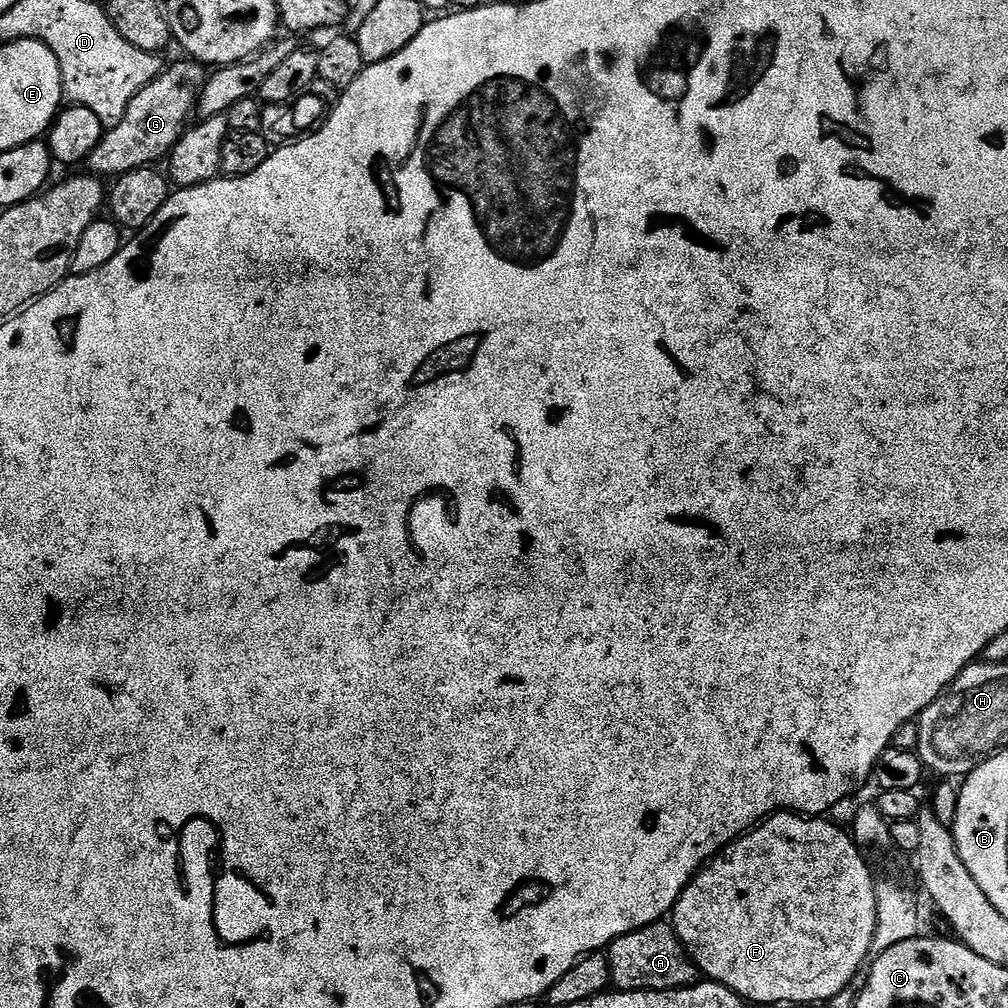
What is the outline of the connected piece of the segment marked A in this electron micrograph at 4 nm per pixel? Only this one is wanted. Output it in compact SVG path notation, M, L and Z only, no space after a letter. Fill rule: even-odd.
M668 922L639 928L612 941L606 955L610 962L611 987L622 992L667 992L670 988L691 988L702 976L675 928Z

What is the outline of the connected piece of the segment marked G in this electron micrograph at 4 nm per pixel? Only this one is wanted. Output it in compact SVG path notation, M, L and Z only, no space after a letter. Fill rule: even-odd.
M191 58L183 59L169 68L167 65L160 75L155 76L130 102L122 122L111 125L105 131L104 137L86 161L89 173L101 178L115 178L135 168L155 165L172 151L184 135L186 125L193 119L192 112L194 116L197 111L200 92L204 89L206 79L205 65Z

